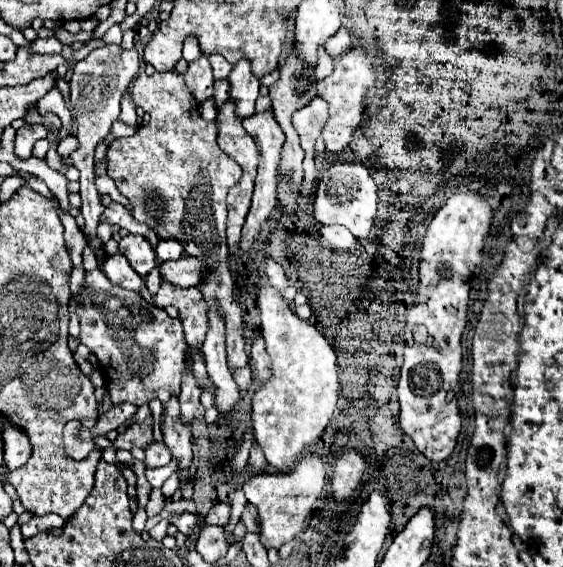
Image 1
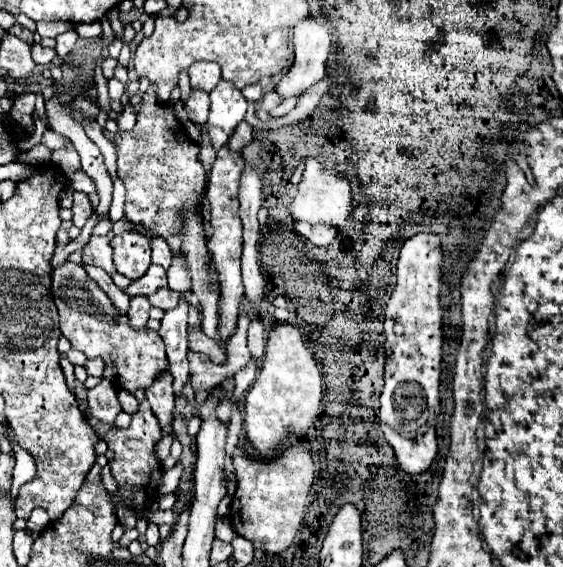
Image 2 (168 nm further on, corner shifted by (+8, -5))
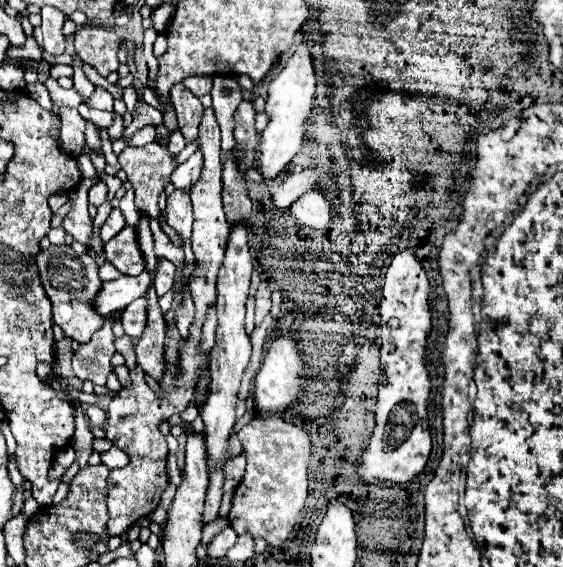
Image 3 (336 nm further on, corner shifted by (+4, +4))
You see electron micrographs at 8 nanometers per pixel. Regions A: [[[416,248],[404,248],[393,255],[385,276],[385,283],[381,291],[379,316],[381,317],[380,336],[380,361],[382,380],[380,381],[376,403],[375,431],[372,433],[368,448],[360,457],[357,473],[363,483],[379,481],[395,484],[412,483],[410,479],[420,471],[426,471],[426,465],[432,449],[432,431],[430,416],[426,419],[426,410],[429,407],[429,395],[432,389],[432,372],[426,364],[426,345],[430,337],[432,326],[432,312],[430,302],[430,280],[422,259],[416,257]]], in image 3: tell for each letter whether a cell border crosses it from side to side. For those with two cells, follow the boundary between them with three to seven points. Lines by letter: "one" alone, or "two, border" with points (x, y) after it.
A: one

